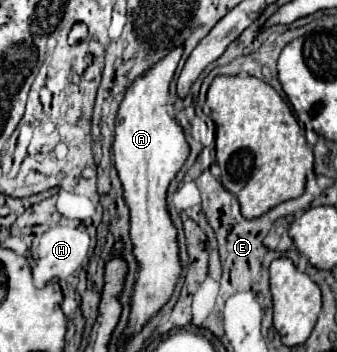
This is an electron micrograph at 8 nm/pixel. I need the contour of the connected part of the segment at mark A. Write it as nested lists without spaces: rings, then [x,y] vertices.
[[[183,46],[173,48],[165,58],[153,64],[143,76],[139,76],[125,92],[115,120],[113,158],[119,172],[125,202],[131,212],[131,240],[133,254],[139,260],[139,276],[131,296],[131,316],[127,336],[139,332],[151,316],[171,298],[177,284],[181,262],[177,248],[177,230],[171,224],[165,206],[165,194],[169,182],[189,156],[189,144],[181,124],[169,114],[169,84],[177,70]]]

